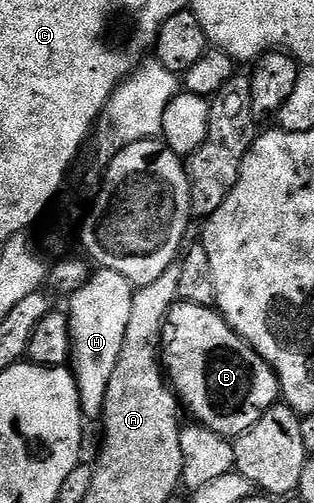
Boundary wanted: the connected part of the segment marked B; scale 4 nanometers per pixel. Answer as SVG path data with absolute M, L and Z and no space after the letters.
M182 301L176 302L171 312L167 314L167 320L163 326L163 346L161 348L161 354L167 382L171 384L171 390L178 396L182 410L186 412L186 414L188 411L188 413L195 418L192 420L194 420L198 426L213 429L213 433L228 437L234 437L245 433L245 429L249 429L249 425L253 425L259 420L261 413L265 413L273 404L280 402L281 392L279 390L279 378L276 377L275 370L272 369L271 364L266 363L266 361L264 361L262 357L260 357L260 355L258 355L258 353L224 321L222 315L219 314L215 307L202 307L196 303L184 303Z

